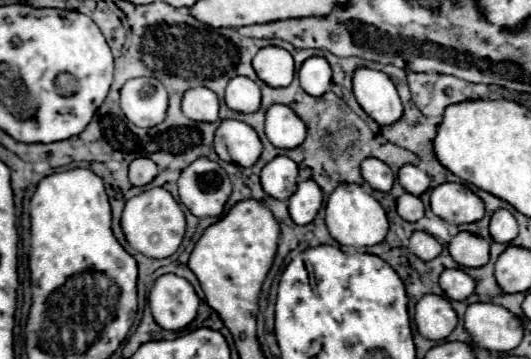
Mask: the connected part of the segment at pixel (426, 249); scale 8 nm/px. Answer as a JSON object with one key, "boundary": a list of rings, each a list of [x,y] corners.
{"boundary":[[[413,232],[411,240],[409,240],[409,250],[415,256],[419,256],[421,260],[427,262],[427,260],[437,258],[441,254],[443,246],[431,234],[427,234],[427,232]]]}

